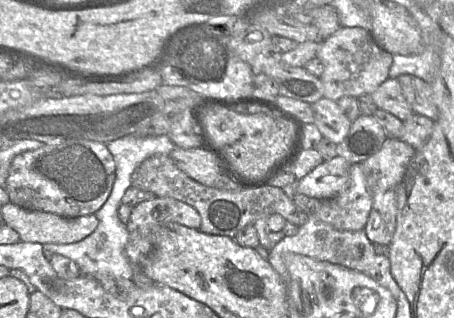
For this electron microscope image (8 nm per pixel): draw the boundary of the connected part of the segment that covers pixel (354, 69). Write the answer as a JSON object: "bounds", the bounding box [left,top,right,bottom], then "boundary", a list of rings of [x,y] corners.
{"bounds":[316,27,393,101],"boundary":[[[341,27],[330,37],[320,41],[316,55],[324,65],[319,77],[324,97],[337,101],[344,96],[359,97],[371,94],[388,79],[393,55],[380,47],[370,32],[360,27]]]}

